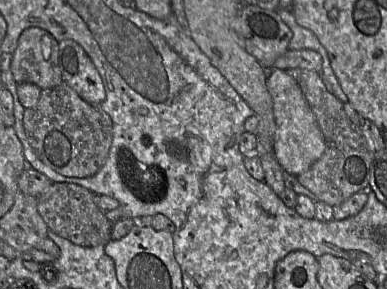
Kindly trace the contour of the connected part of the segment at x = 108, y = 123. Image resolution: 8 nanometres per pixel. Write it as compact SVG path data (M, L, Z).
M64 82L41 89L37 104L24 110L23 127L38 159L67 177L95 175L107 160L112 146L113 123L110 116L101 105L86 102Z

